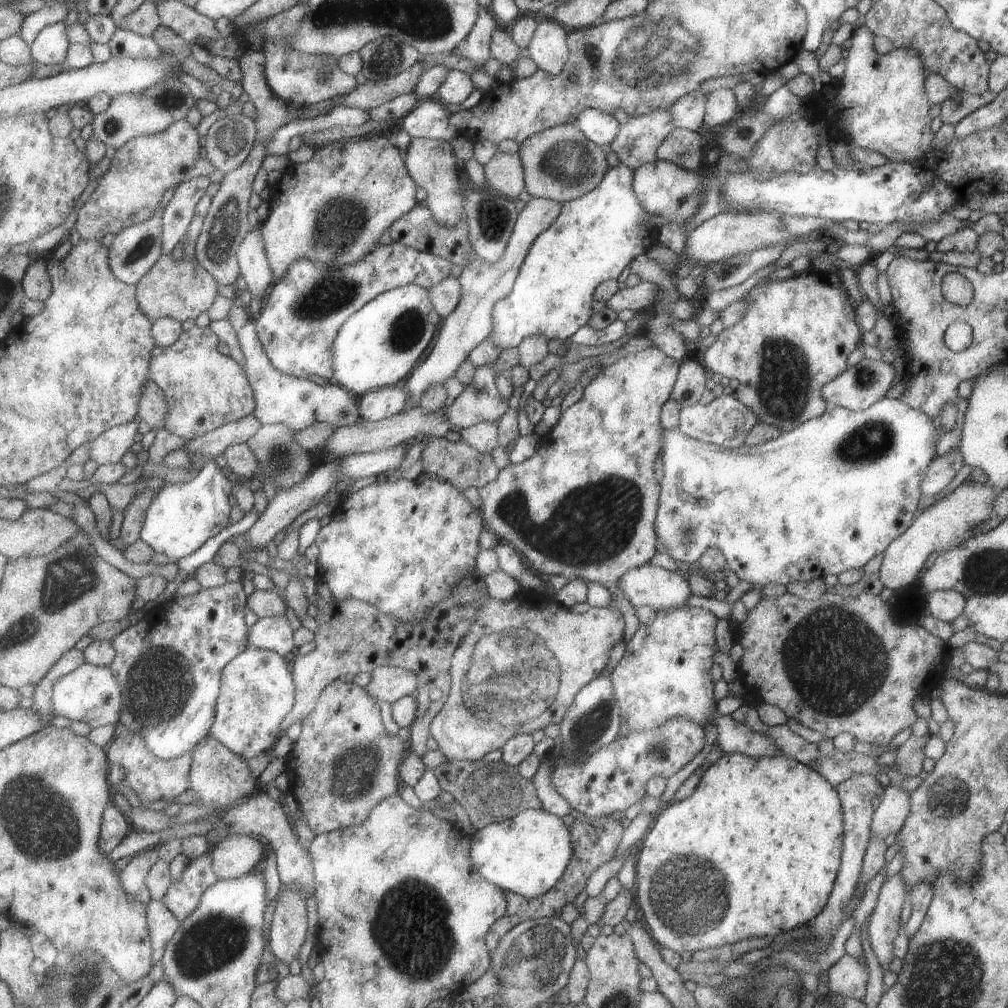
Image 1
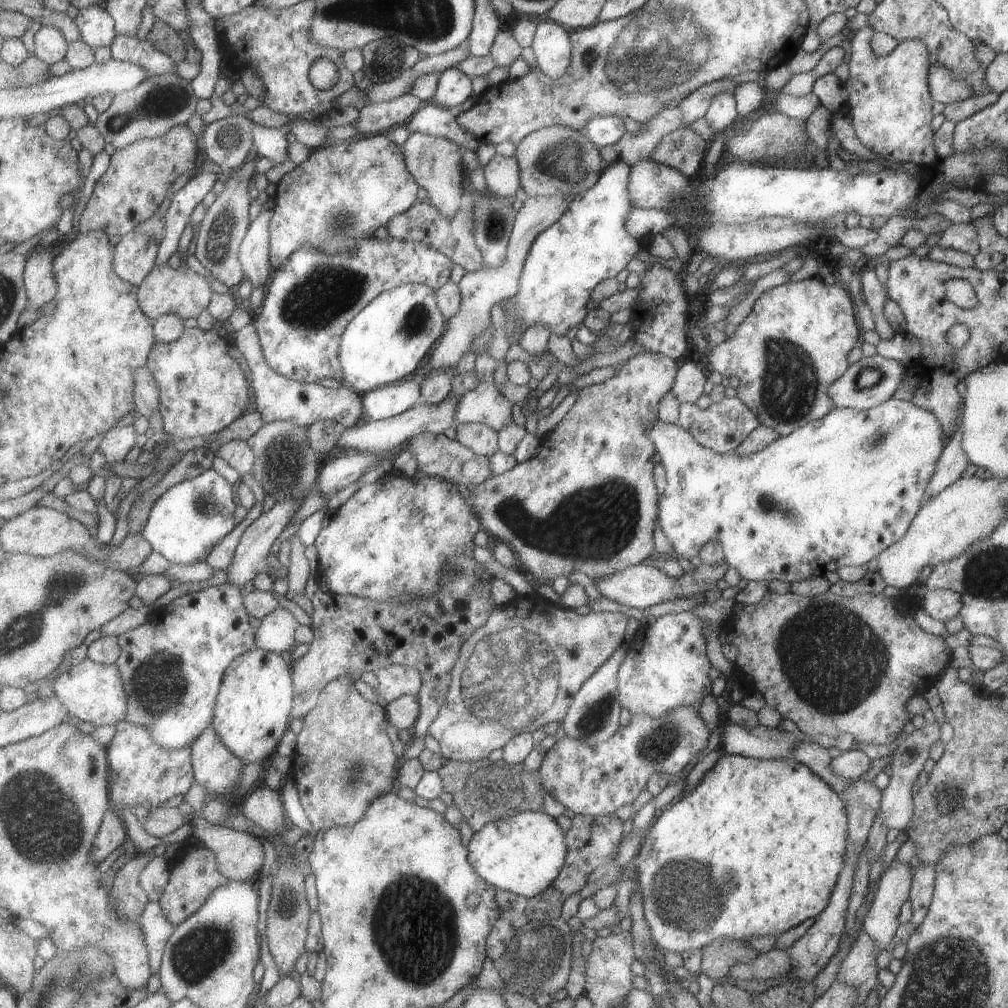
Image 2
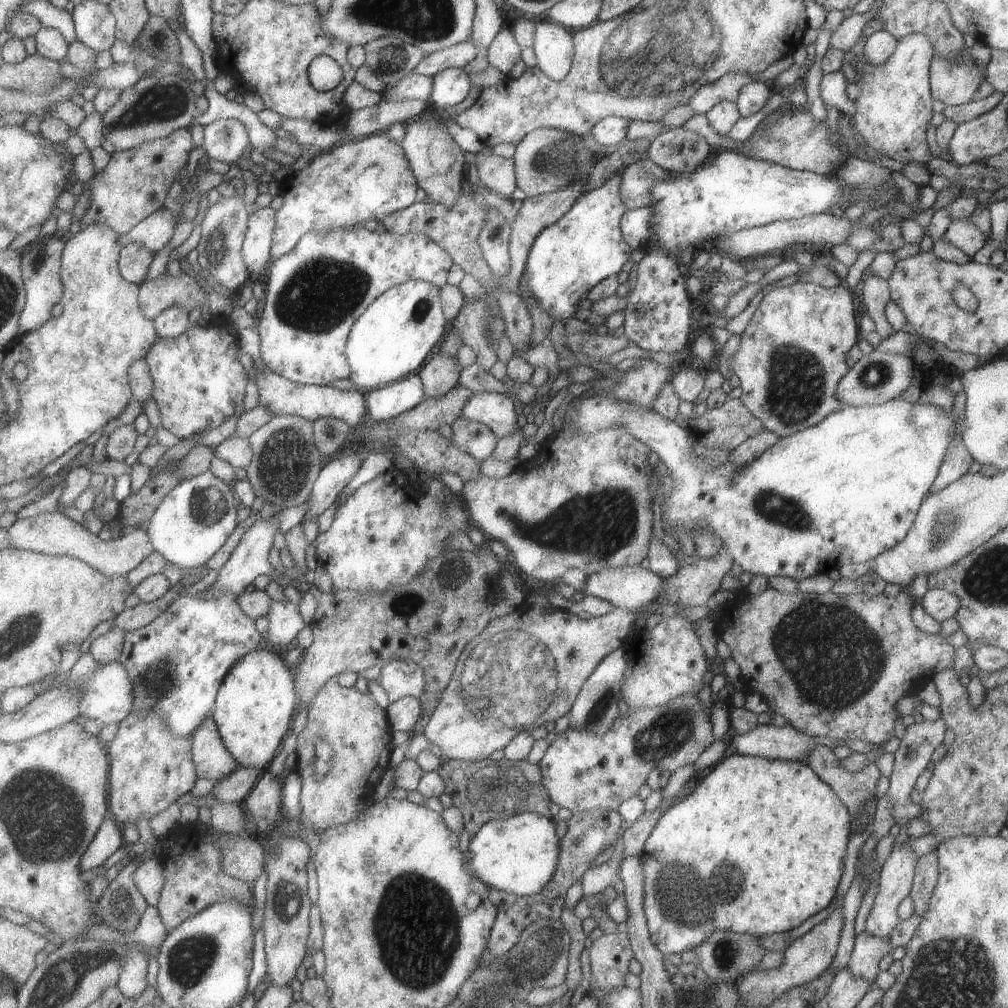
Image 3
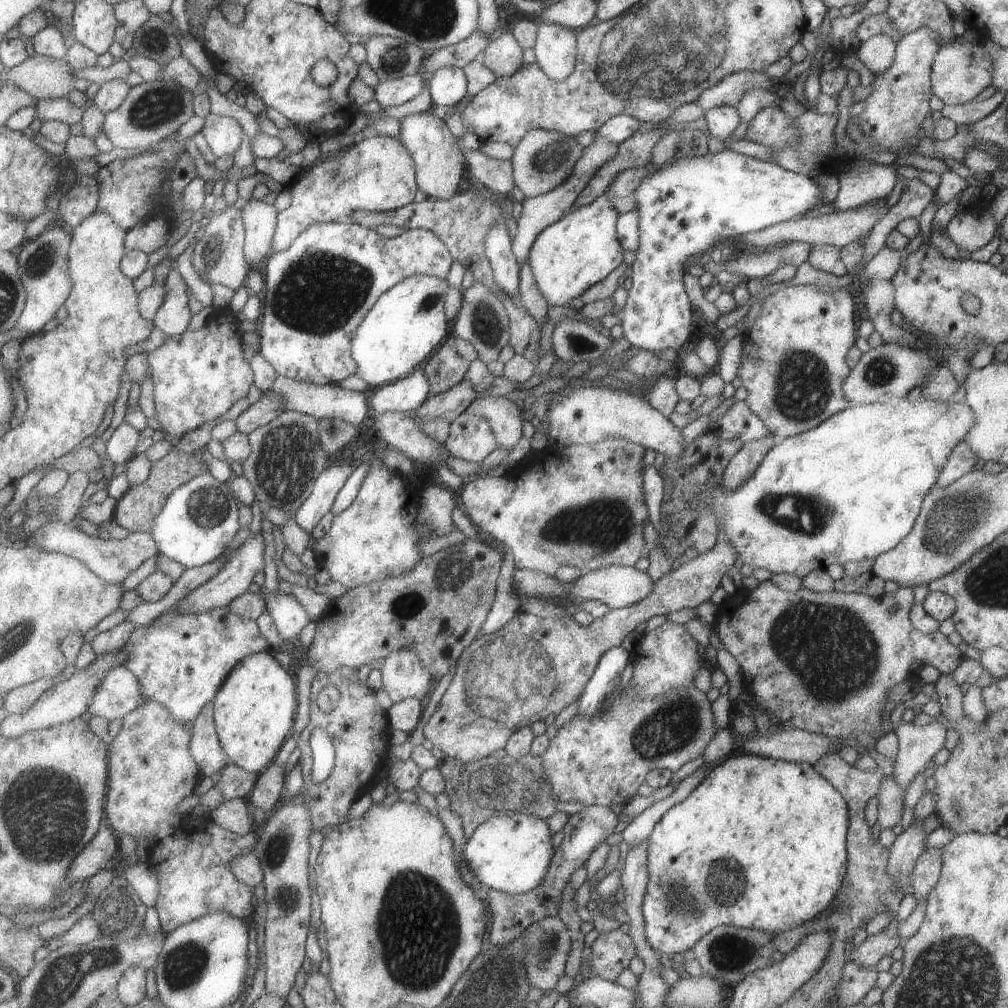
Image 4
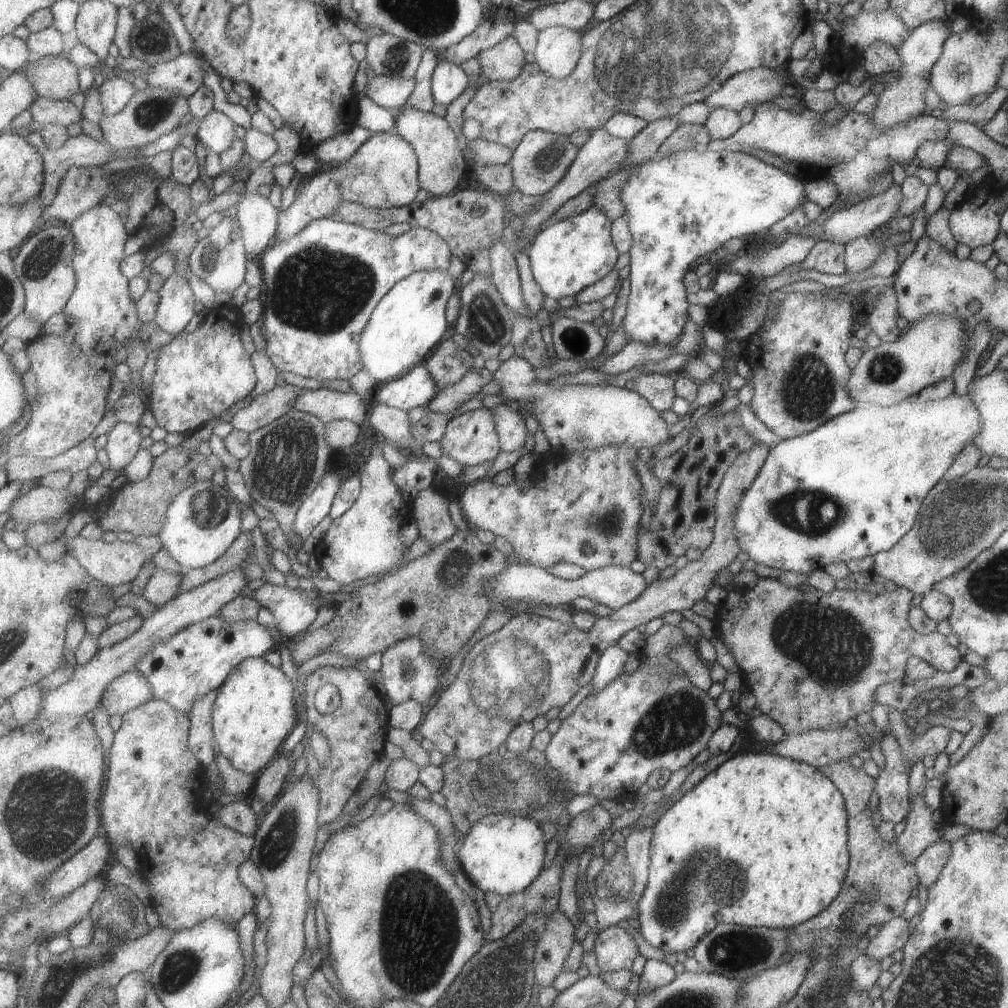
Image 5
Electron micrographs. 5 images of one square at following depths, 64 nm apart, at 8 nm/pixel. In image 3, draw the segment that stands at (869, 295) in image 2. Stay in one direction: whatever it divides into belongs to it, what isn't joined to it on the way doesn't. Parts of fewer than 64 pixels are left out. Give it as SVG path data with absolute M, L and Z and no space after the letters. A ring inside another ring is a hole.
M867 273L864 277L864 288L862 288L862 300L866 304L866 310L874 321L876 331L885 339L890 338L896 331L886 319L884 313L886 304L890 302L890 287L886 279L881 279L874 274Z

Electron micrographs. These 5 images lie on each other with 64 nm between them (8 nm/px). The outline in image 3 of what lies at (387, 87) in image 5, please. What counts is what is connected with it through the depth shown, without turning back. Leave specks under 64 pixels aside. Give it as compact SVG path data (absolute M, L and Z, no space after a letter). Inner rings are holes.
M412 73L408 77L404 77L384 94L382 91L382 100L386 101L405 101L412 99L428 99L430 100L435 87L435 77Z

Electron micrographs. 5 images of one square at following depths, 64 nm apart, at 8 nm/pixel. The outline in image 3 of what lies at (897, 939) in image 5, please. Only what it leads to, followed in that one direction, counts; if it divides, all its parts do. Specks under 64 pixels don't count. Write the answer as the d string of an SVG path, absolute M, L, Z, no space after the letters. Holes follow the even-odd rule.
M864 931L855 939L855 947L846 968L851 975L867 978L872 986L880 972L878 962L892 950L890 938L877 937Z

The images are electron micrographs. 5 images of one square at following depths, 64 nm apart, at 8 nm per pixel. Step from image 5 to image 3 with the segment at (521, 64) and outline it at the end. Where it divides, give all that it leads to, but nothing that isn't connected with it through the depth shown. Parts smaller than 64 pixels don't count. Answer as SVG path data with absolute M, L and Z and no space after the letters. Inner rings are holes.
M506 28L496 37L487 54L491 64L509 76L514 66L522 60L522 49L524 47L518 40L515 29Z

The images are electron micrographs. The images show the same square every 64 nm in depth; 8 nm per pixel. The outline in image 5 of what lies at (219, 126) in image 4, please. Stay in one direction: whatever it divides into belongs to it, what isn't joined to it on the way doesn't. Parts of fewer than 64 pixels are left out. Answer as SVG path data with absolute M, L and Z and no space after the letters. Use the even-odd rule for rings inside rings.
M214 109L200 121L198 138L218 154L226 152L238 138L237 122L225 112Z

